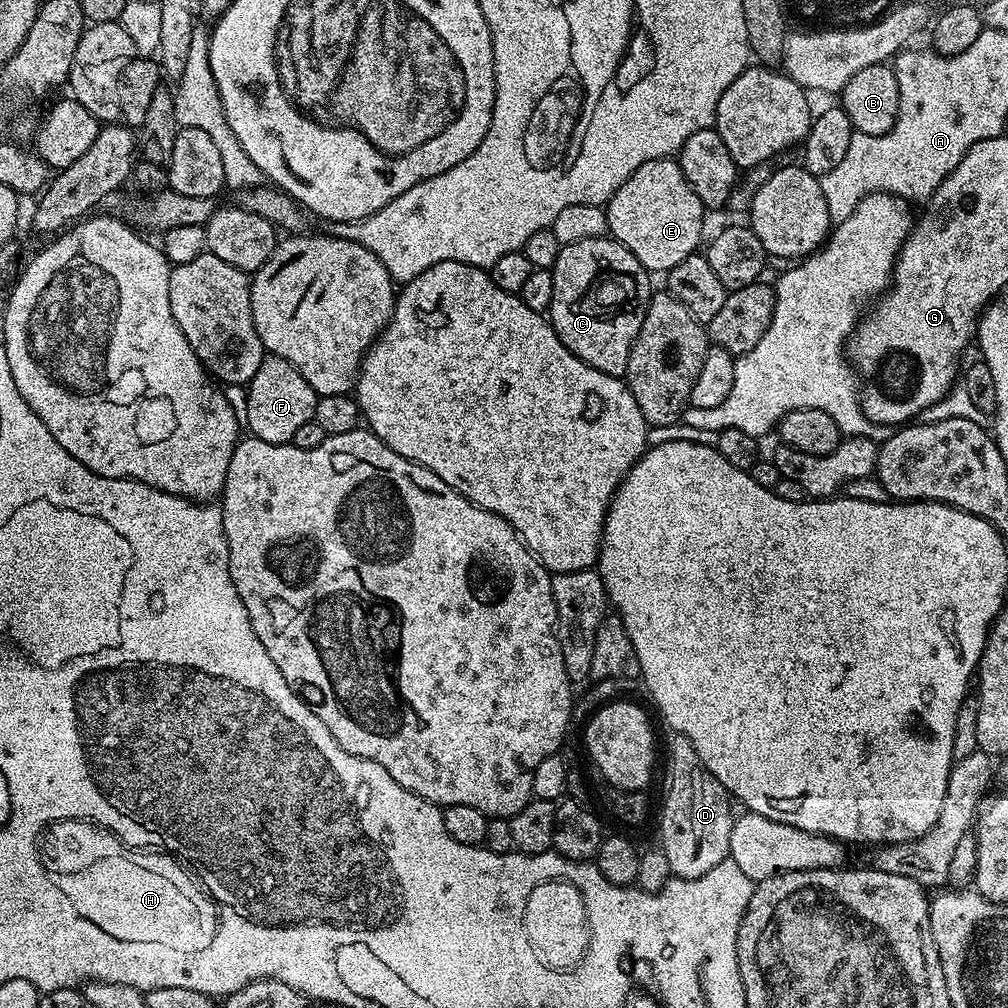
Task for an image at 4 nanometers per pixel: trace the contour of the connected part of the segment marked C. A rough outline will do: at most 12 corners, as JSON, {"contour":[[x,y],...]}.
{"contour":[[599,236],[563,245],[546,316],[623,377],[654,287]]}

